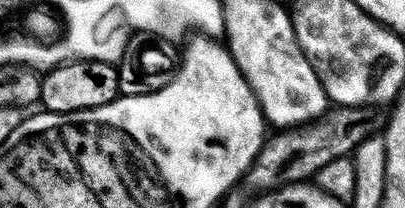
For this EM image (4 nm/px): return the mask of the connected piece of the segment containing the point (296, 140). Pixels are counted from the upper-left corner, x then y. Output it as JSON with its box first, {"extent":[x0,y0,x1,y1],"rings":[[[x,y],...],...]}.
{"extent":[246,106,371,190],"rings":[[[343,106],[335,107],[328,113],[325,113],[320,119],[299,125],[292,129],[285,129],[273,141],[267,141],[259,157],[252,165],[251,171],[246,177],[247,184],[249,183],[254,188],[268,188],[264,190],[272,190],[276,184],[280,184],[285,179],[288,184],[304,182],[313,179],[317,173],[322,170],[329,162],[334,162],[334,159],[346,156],[352,156],[355,150],[362,142],[368,140],[371,136],[371,129],[368,129],[368,114],[365,107],[346,108]]]}

